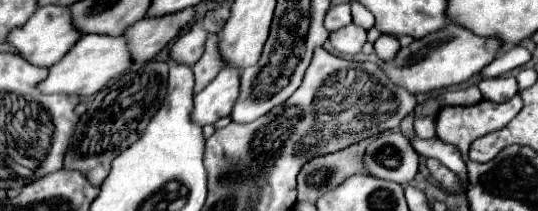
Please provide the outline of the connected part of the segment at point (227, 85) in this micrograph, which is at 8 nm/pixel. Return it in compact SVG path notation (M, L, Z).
M223 68L217 78L195 96L193 122L207 126L215 124L219 118L229 116L237 96L239 96L239 74L237 68Z

